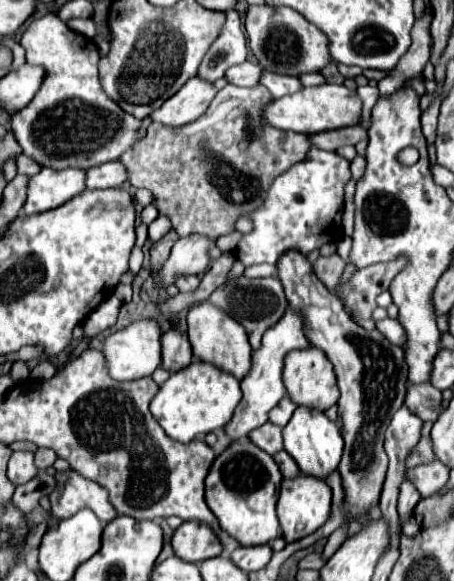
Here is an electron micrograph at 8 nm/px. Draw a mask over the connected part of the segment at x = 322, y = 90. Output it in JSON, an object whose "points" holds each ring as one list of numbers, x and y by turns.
{"points":[[323,83,317,87,303,87,301,91,293,95,285,95,281,99,273,99,263,107,263,119,269,121,271,127,283,129,283,131,295,131,303,135,313,135,329,129,349,127,359,123,361,117,361,99,355,91,349,91,347,87]]}

